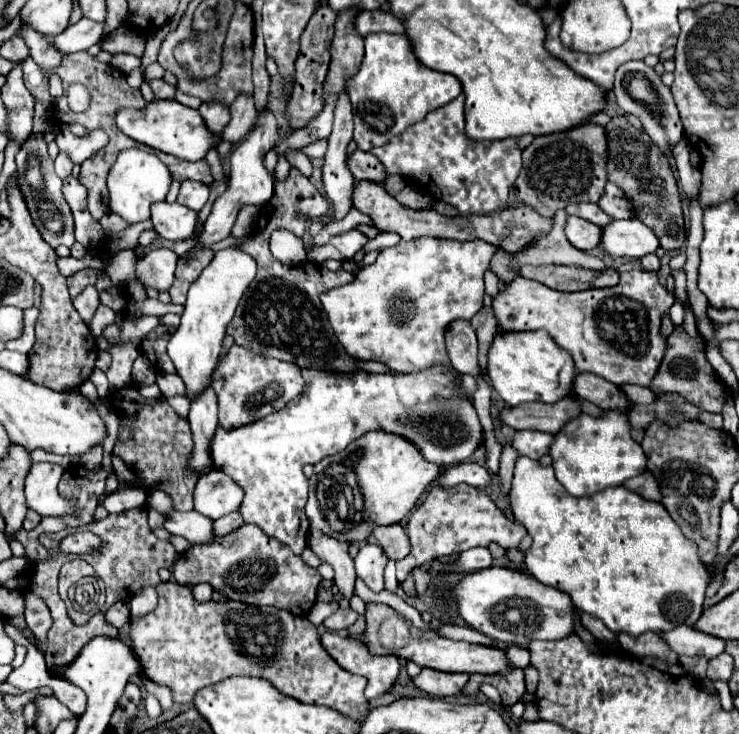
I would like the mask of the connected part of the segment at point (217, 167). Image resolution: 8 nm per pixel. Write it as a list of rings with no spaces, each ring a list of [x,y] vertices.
[[[209,149],[209,153],[207,153],[207,157],[205,157],[205,159],[207,159],[209,167],[211,167],[211,175],[213,175],[214,180],[226,182],[226,176],[221,165],[221,159],[219,159],[217,149]]]

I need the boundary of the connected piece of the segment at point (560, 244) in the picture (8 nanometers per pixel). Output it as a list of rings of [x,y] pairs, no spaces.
[[[561,211],[555,219],[555,225],[549,233],[545,233],[543,237],[533,239],[529,247],[523,247],[517,253],[509,253],[511,255],[511,265],[513,267],[521,267],[521,265],[545,265],[545,263],[557,263],[557,265],[581,265],[587,269],[605,269],[607,265],[593,257],[587,255],[585,251],[575,249],[573,245],[569,245],[563,227],[565,225],[565,211]]]

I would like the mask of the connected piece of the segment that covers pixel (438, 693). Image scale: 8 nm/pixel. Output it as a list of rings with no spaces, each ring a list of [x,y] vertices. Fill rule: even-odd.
[[[423,667],[421,673],[417,677],[413,677],[413,683],[429,693],[431,697],[451,697],[451,695],[459,695],[463,685],[467,683],[469,675],[467,673],[445,673],[445,671],[437,671],[437,669],[429,669]]]

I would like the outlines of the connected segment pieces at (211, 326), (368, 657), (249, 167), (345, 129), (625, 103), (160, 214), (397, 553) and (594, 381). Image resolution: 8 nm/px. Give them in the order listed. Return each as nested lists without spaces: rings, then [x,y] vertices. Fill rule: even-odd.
[[[233,245],[233,247],[217,251],[213,261],[203,269],[199,279],[191,285],[187,293],[185,311],[181,315],[181,325],[173,333],[167,345],[167,353],[177,367],[177,373],[187,385],[189,399],[193,395],[199,395],[209,385],[211,375],[217,367],[225,331],[235,315],[239,299],[243,297],[249,283],[255,279],[255,273],[257,273],[257,265],[253,257],[241,251],[237,245]]]
[[[333,631],[321,635],[325,651],[347,671],[367,677],[365,697],[373,699],[383,695],[397,679],[399,661],[395,655],[373,655],[361,639],[339,637]]]
[[[265,111],[265,113],[259,113],[259,119],[257,119],[257,125],[253,129],[253,133],[249,133],[249,137],[239,143],[235,147],[235,151],[231,153],[231,175],[229,175],[229,187],[227,191],[215,201],[207,221],[203,223],[203,229],[201,233],[195,237],[197,243],[195,243],[195,249],[199,251],[207,251],[211,249],[213,243],[217,241],[223,241],[231,235],[231,227],[235,223],[235,217],[241,209],[241,205],[265,205],[271,195],[273,195],[273,177],[269,175],[269,171],[263,167],[263,157],[269,149],[273,149],[273,145],[279,141],[279,127],[277,127],[277,121],[275,117],[271,115],[271,111]]]
[[[341,93],[335,105],[333,133],[329,135],[329,147],[323,165],[323,187],[331,205],[335,207],[335,219],[343,219],[351,209],[351,193],[355,177],[349,173],[345,157],[347,145],[353,137],[353,113],[347,93]]]
[[[629,61],[629,63],[625,63],[625,65],[621,65],[619,69],[617,69],[617,73],[615,73],[615,87],[613,87],[613,93],[615,93],[615,99],[617,99],[617,105],[623,109],[623,111],[627,111],[627,113],[633,113],[633,115],[637,115],[639,119],[641,119],[641,125],[643,125],[643,129],[645,129],[645,133],[651,137],[651,141],[663,151],[663,153],[667,153],[667,155],[671,155],[671,151],[673,151],[673,147],[685,137],[685,133],[683,133],[683,123],[681,123],[681,117],[679,117],[679,111],[677,111],[677,107],[675,107],[675,101],[673,101],[673,93],[671,93],[671,89],[661,81],[661,77],[655,73],[655,69],[653,67],[649,67],[649,65],[645,65],[643,61]],[[631,73],[643,73],[649,81],[651,81],[651,85],[653,85],[653,89],[657,91],[657,95],[661,97],[661,101],[663,101],[663,117],[661,117],[661,121],[657,121],[655,117],[653,117],[653,113],[651,113],[651,109],[649,107],[643,107],[643,105],[639,105],[635,99],[631,99],[629,97],[629,93],[625,93],[625,87],[623,87],[623,77],[625,75],[631,75]]]
[[[159,201],[151,205],[151,221],[155,231],[169,241],[183,241],[193,235],[197,213],[179,203]]]
[[[391,523],[391,525],[377,525],[373,531],[377,543],[383,547],[387,557],[391,559],[405,559],[411,551],[407,531],[401,523]]]
[[[577,373],[573,379],[573,395],[595,403],[601,409],[619,409],[627,411],[631,407],[629,399],[621,393],[621,389],[603,377],[593,373]]]

